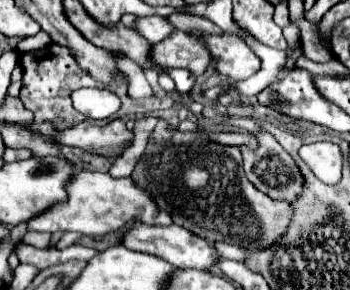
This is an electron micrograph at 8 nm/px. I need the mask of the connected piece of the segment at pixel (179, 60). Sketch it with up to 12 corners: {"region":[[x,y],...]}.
{"region":[[173,30],[153,44],[155,66],[177,66],[199,76],[211,56],[197,38]]}

